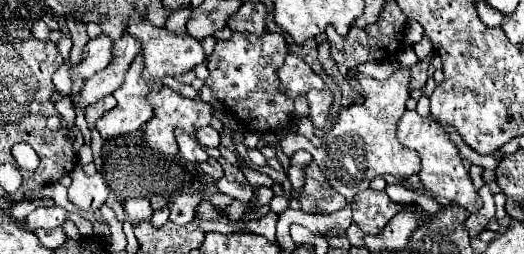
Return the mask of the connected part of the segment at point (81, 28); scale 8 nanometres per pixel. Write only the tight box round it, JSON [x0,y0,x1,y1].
[67,20,89,64]

